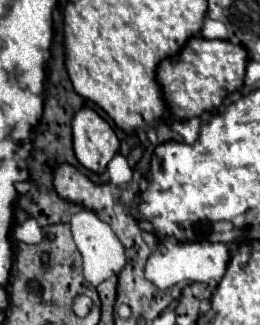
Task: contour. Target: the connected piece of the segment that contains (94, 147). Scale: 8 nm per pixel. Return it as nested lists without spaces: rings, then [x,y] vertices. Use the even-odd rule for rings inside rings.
[[[81,108],[73,118],[73,148],[85,168],[101,174],[117,154],[119,138],[95,110]]]

